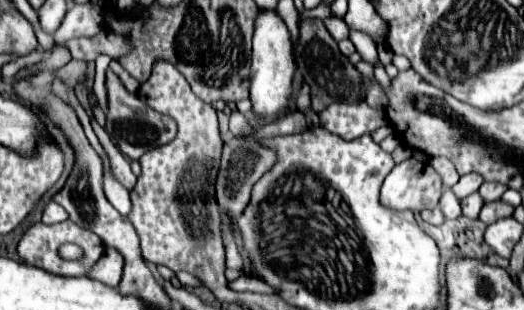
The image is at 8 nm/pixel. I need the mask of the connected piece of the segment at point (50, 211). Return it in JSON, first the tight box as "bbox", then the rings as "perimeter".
{"bbox":[43,201,67,223],"perimeter":[[[51,201],[43,211],[45,223],[57,223],[57,221],[65,221],[65,219],[67,219],[67,211],[63,211],[63,207],[59,207],[55,201]]]}

